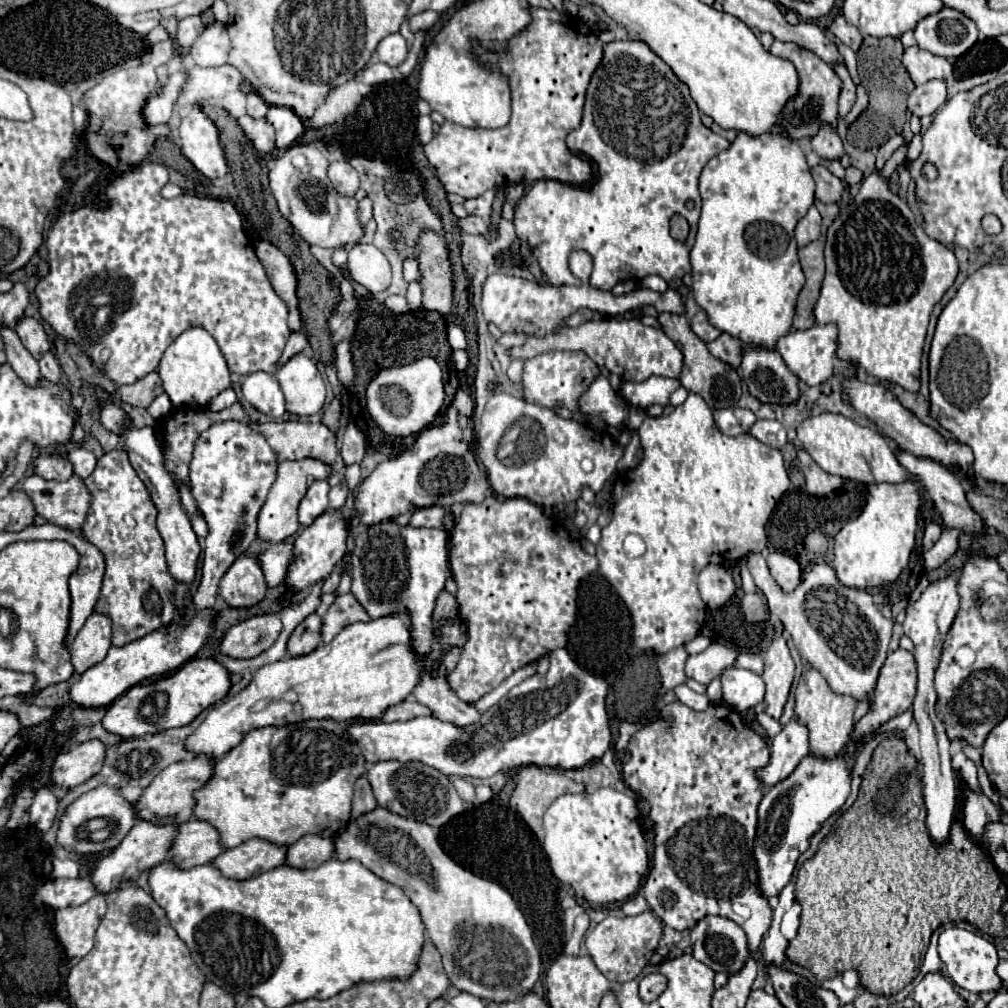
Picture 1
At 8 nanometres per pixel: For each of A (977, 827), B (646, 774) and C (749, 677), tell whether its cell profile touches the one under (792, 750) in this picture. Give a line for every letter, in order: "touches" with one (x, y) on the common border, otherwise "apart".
A: apart
B: touches (764, 767)
C: apart

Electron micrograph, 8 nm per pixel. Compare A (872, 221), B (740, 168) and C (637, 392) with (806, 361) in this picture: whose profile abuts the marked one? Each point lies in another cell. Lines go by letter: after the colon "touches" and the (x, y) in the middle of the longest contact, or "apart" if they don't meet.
A: touches (837, 334)
B: touches (781, 336)
C: apart

